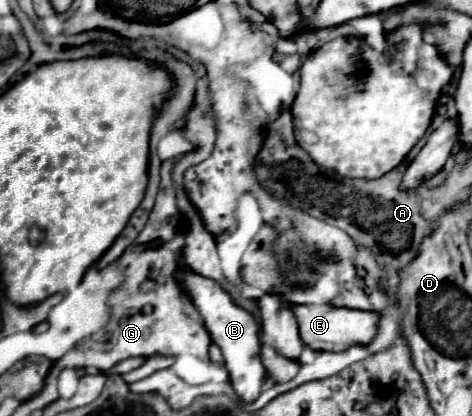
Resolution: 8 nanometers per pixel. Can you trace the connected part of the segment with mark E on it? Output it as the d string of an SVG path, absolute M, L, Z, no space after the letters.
M291 305L301 341L315 351L343 351L353 343L371 343L377 331L377 315L371 311L337 309L331 305Z

